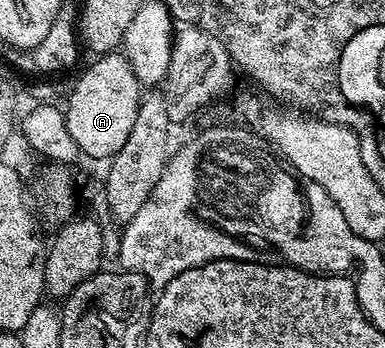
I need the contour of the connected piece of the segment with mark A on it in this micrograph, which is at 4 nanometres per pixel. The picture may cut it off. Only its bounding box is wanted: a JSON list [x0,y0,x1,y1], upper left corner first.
[64,50,140,161]

